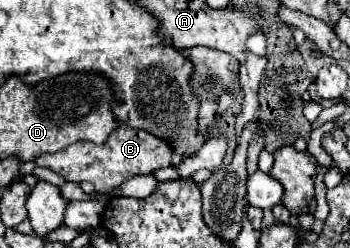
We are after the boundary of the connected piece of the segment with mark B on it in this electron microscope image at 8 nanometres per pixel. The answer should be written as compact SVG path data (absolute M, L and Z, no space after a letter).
M120 125L104 145L94 143L72 143L66 149L58 153L44 153L36 159L40 167L50 167L56 173L64 175L68 181L82 183L90 181L98 193L110 193L112 189L120 187L126 179L134 175L150 175L160 167L172 165L172 145L168 141L144 131L144 129L132 129L128 125Z

